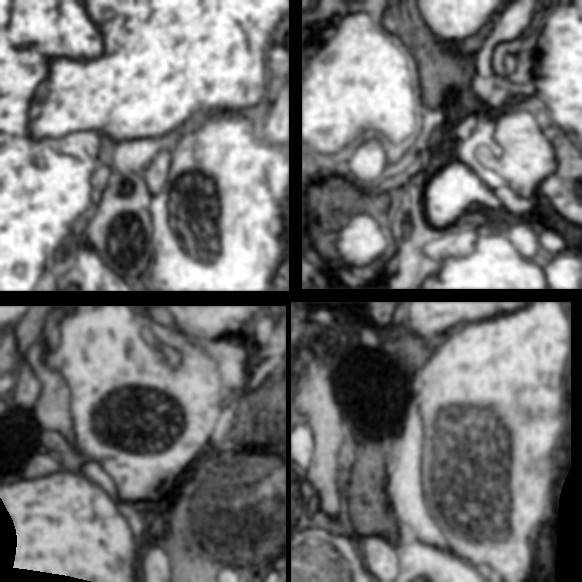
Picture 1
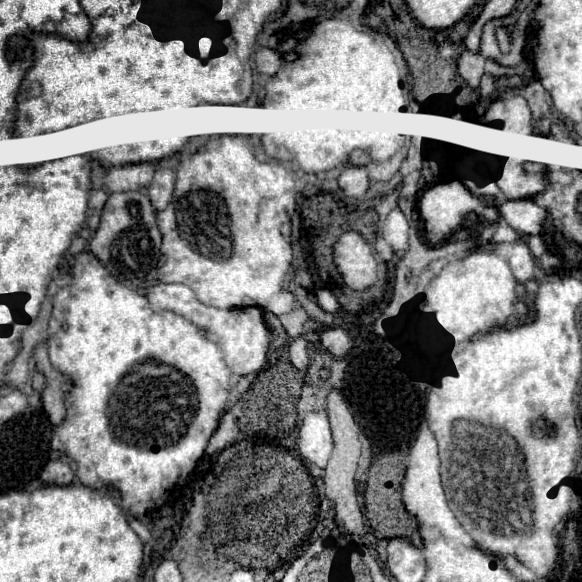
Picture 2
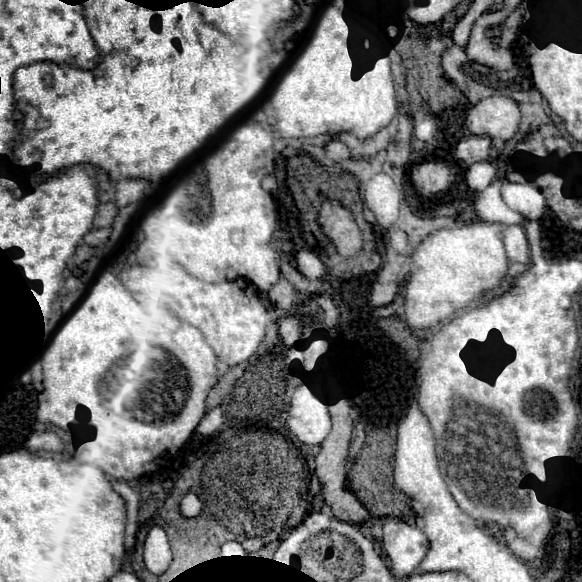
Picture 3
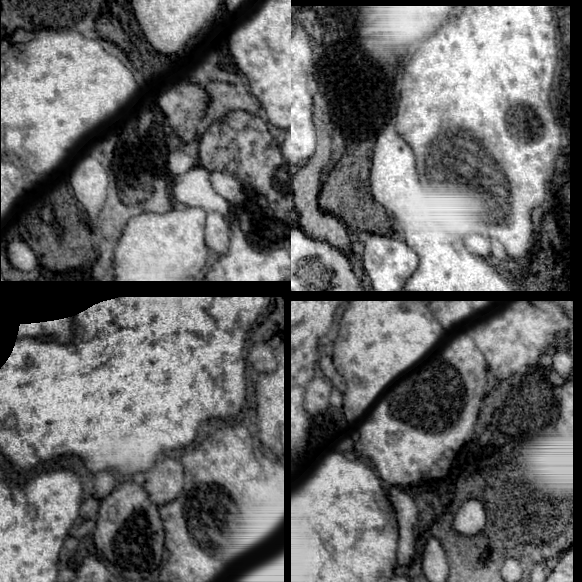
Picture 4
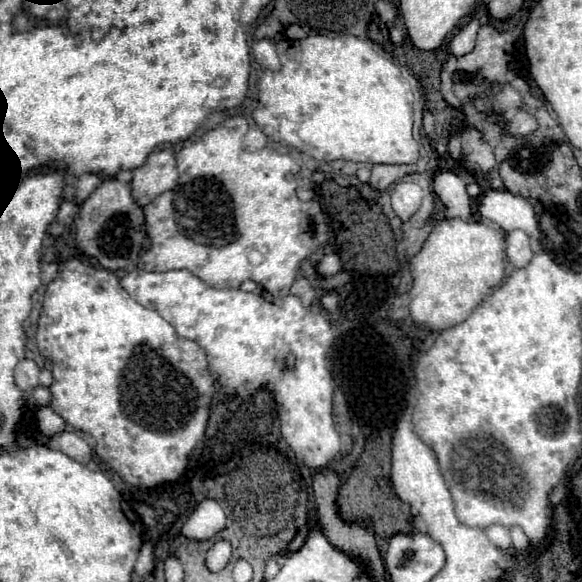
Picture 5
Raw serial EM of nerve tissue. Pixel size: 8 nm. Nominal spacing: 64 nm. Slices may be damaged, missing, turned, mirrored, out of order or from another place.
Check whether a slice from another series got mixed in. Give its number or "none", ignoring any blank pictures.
none

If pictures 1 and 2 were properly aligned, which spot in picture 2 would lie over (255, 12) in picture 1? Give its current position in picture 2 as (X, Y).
(243, 19)

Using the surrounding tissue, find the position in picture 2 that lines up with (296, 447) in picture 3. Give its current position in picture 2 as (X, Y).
(303, 470)

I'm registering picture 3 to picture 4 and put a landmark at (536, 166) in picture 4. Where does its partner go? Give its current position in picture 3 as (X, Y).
(551, 447)

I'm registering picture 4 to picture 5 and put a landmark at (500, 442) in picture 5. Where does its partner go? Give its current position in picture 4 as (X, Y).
(475, 147)

